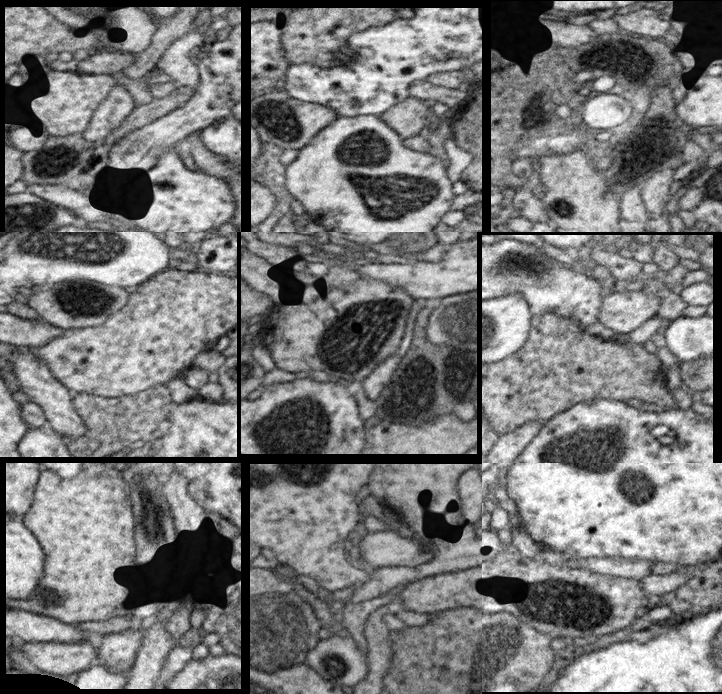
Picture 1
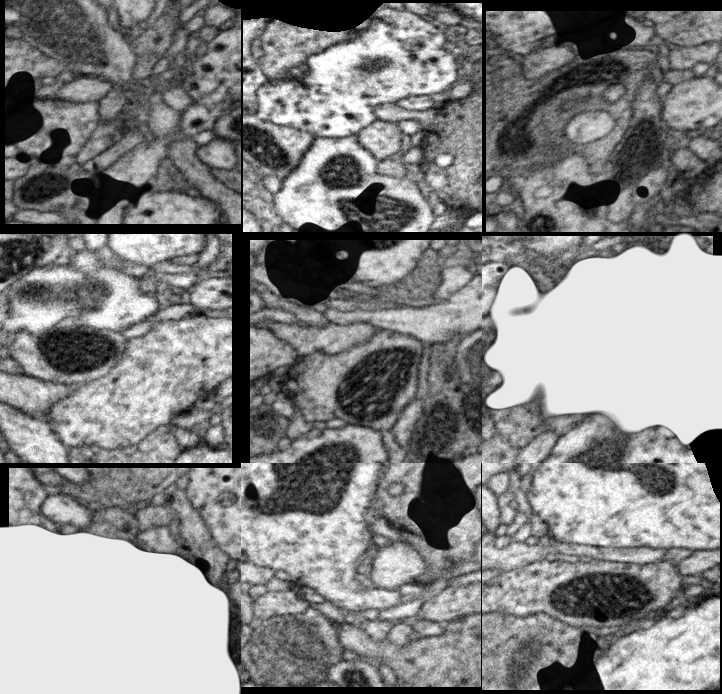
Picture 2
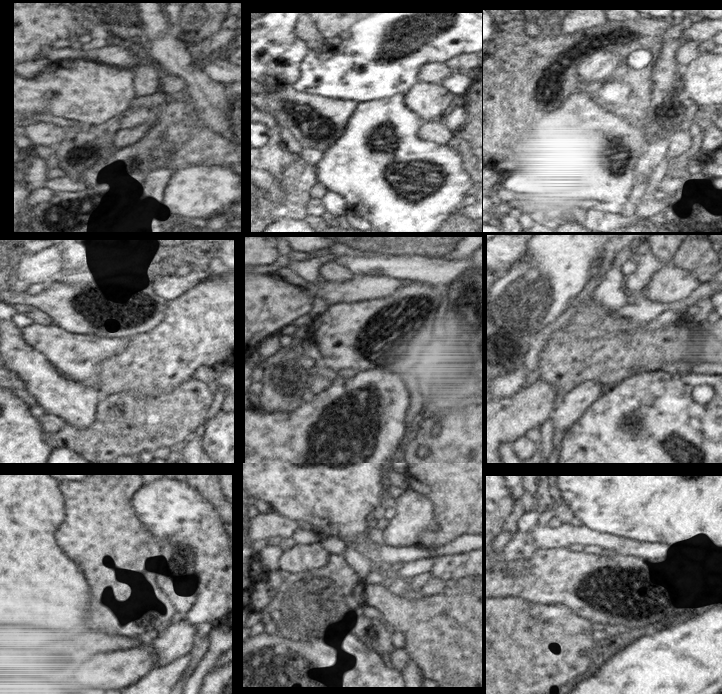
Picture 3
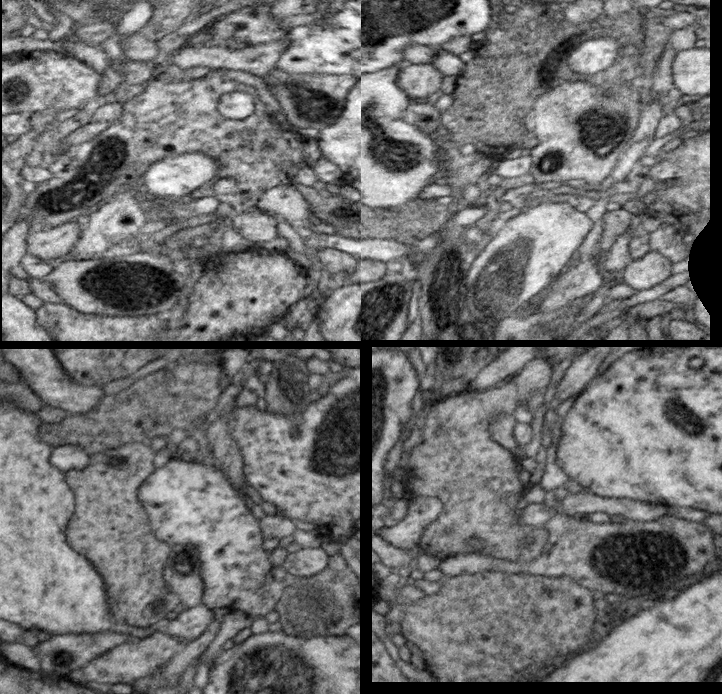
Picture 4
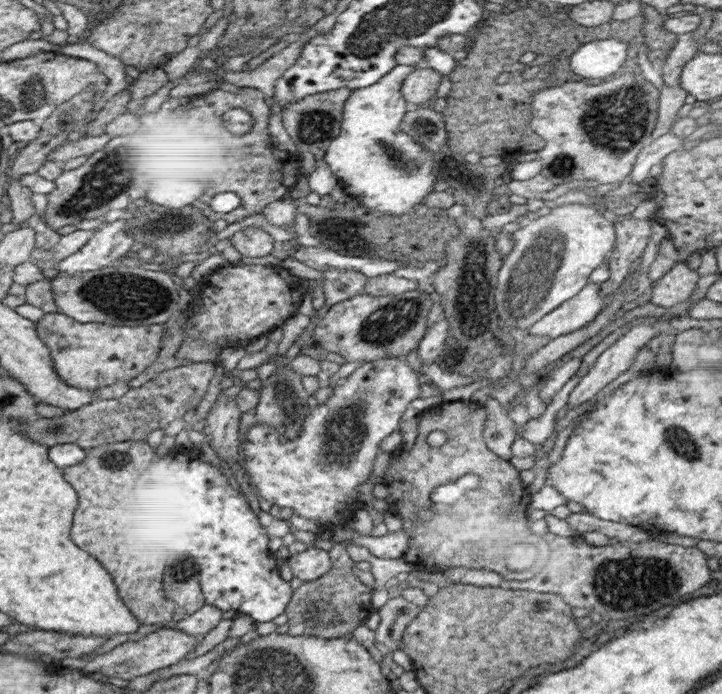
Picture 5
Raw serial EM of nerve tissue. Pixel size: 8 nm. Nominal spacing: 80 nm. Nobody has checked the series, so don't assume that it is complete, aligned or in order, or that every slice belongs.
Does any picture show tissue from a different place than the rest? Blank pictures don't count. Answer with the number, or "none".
none

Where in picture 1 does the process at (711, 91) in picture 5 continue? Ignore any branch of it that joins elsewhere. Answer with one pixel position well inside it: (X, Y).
(711, 101)

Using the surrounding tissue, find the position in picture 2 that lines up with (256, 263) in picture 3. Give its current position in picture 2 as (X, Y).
(219, 305)

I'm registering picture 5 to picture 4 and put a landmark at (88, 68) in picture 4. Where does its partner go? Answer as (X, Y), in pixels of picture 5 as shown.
(106, 74)

